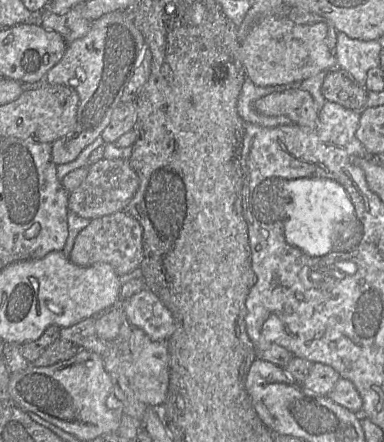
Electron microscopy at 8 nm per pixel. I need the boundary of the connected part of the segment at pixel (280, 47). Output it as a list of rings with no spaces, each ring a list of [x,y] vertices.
[[[288,16],[260,19],[241,42],[241,61],[247,79],[261,87],[297,86],[321,71],[338,68],[336,57],[327,45],[327,32],[323,22],[300,25]]]

